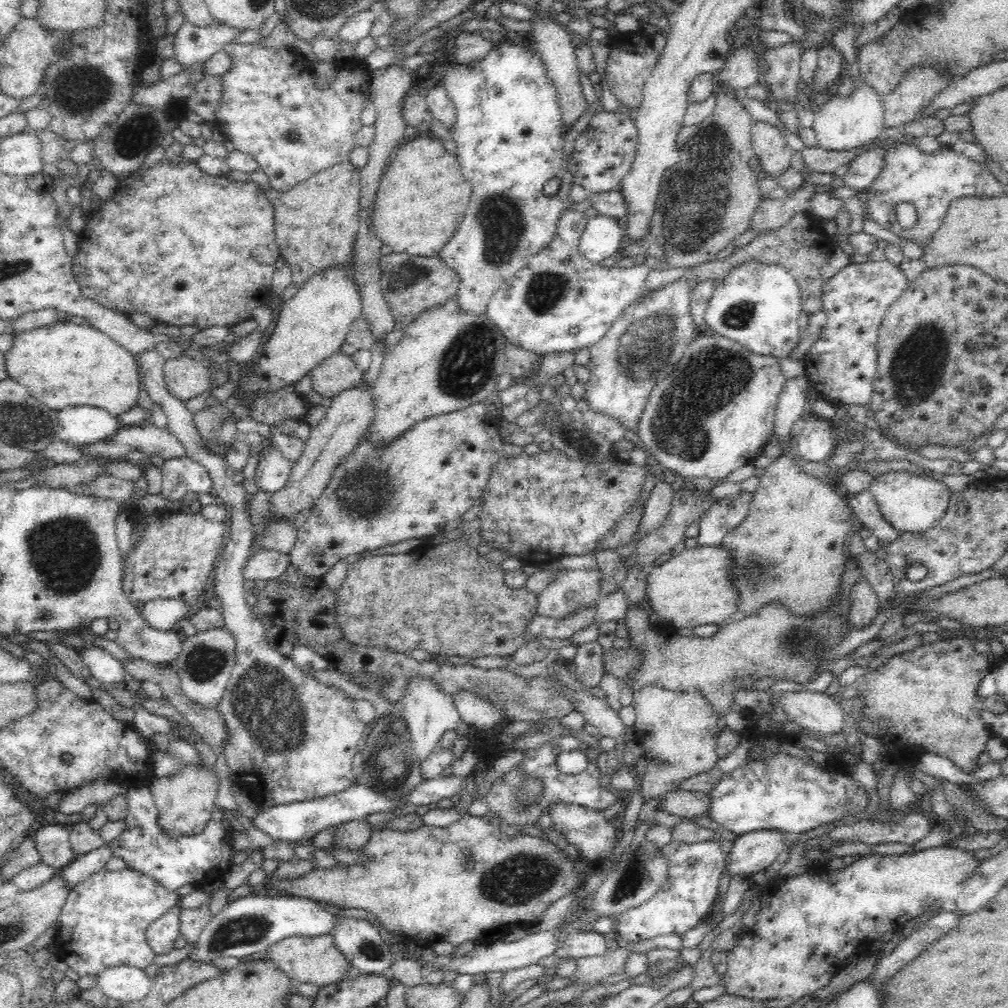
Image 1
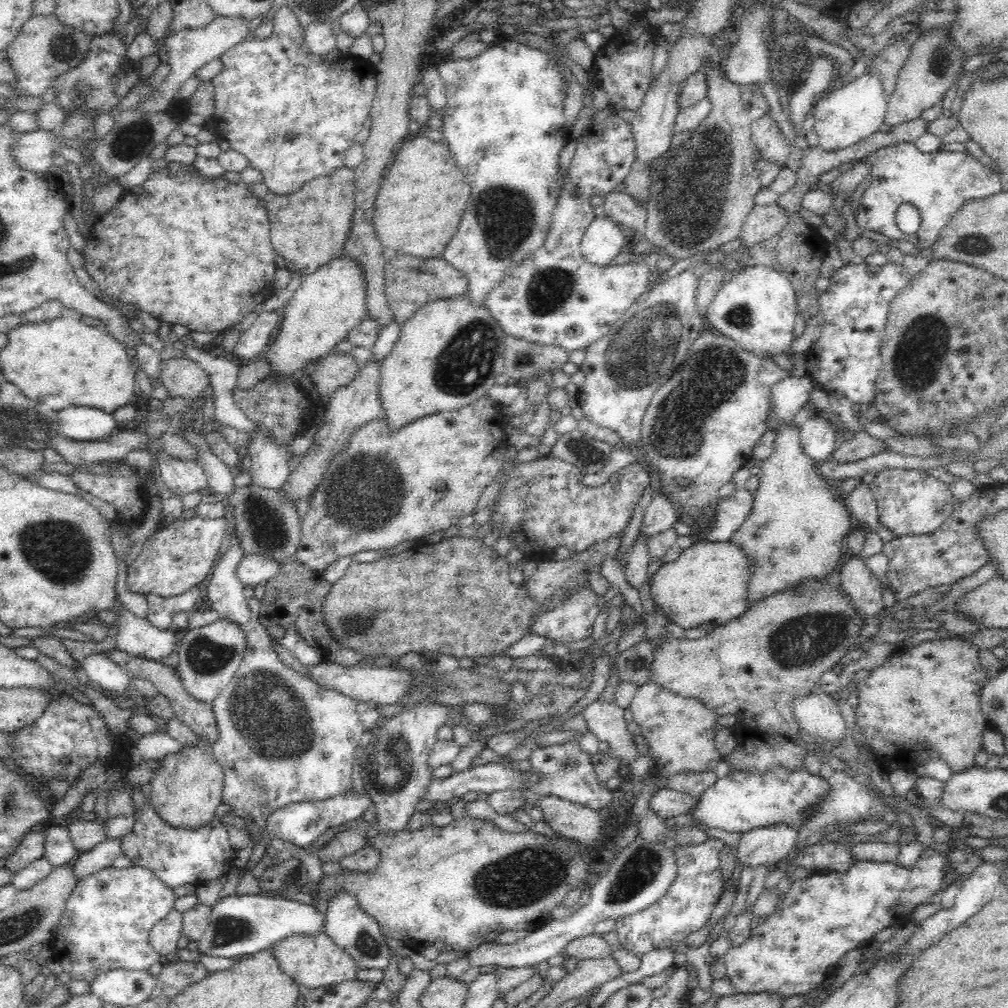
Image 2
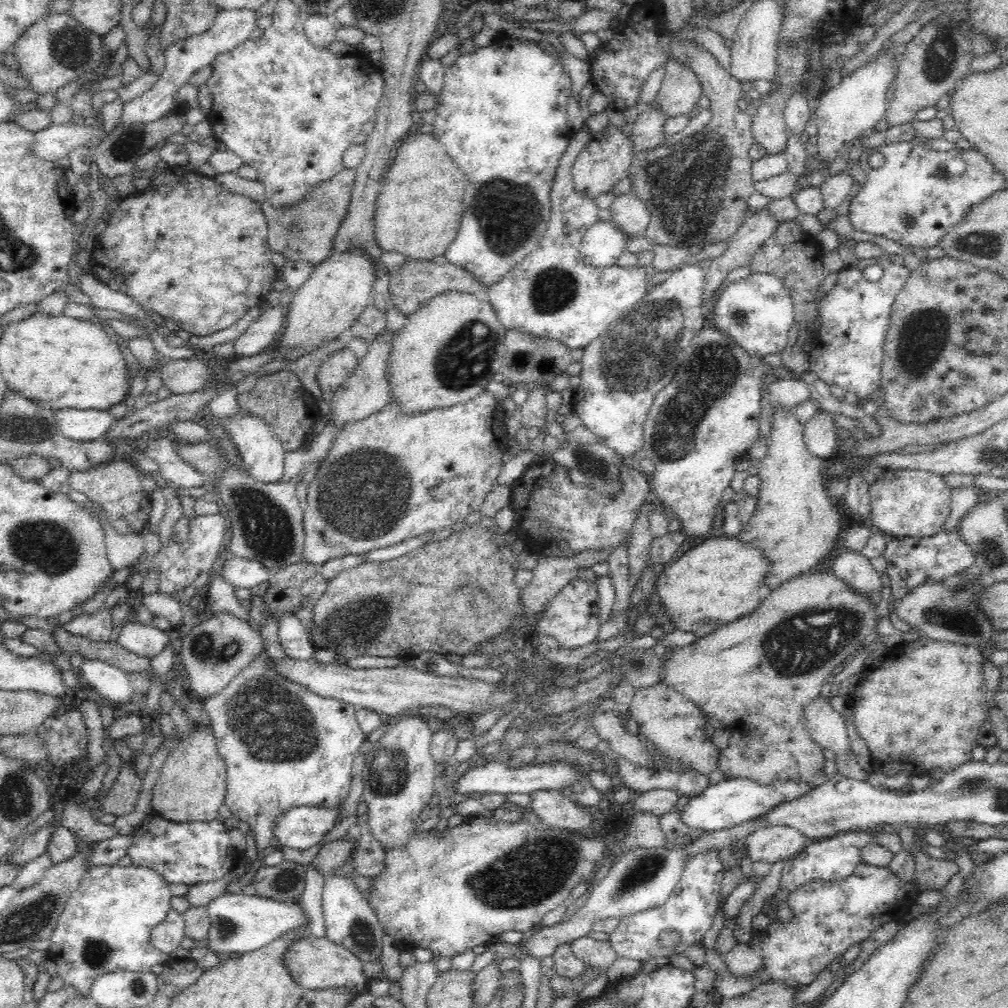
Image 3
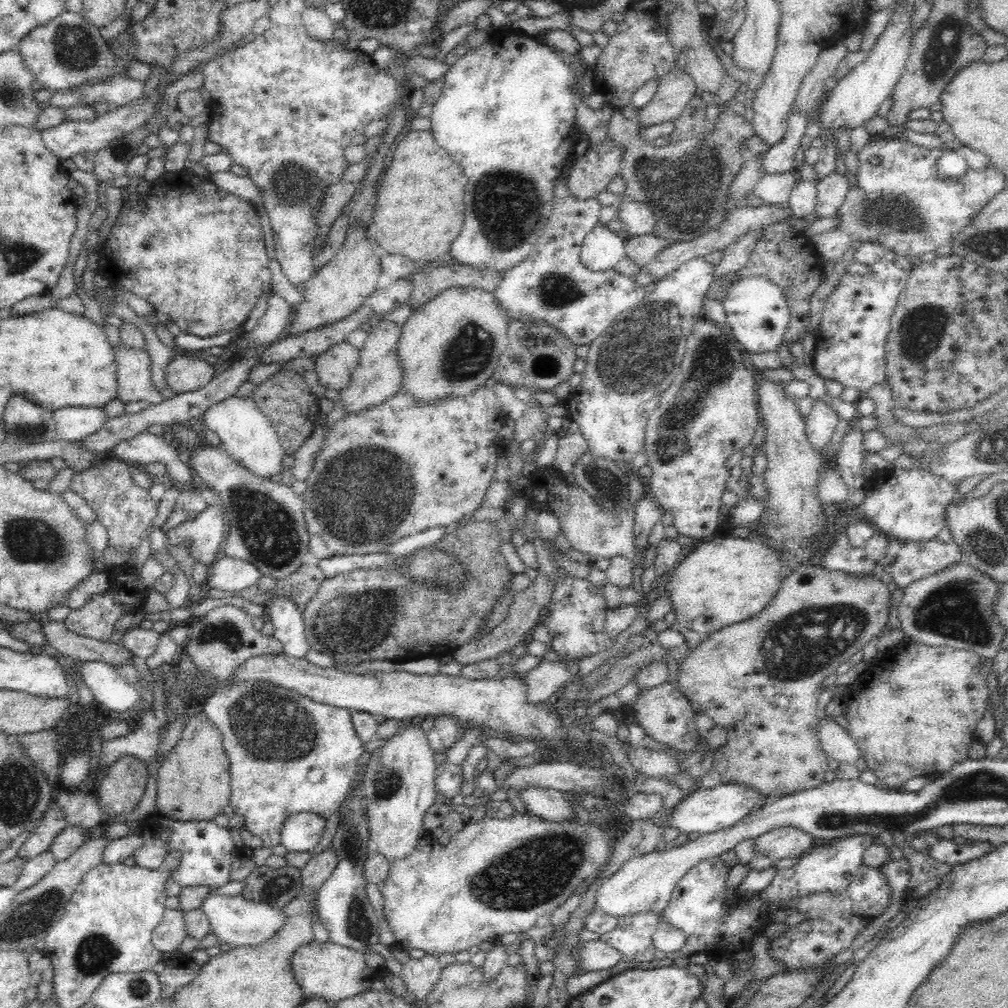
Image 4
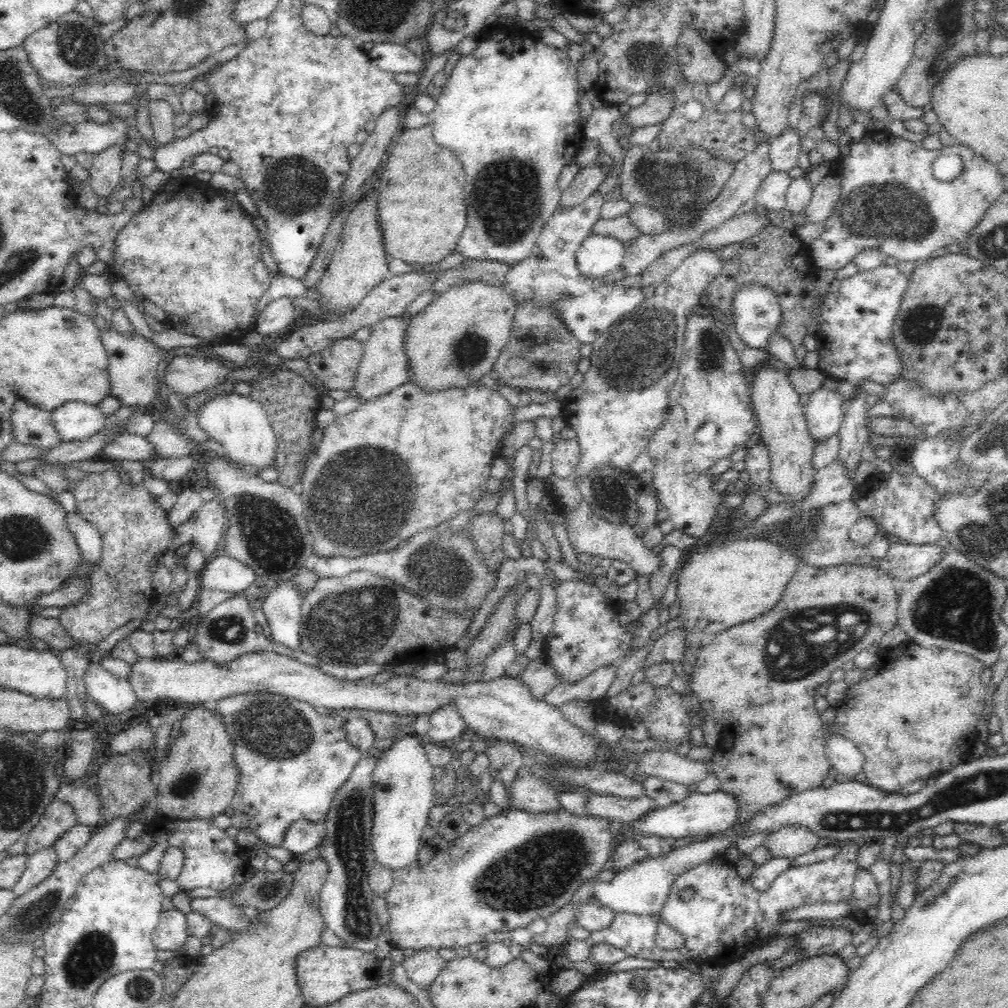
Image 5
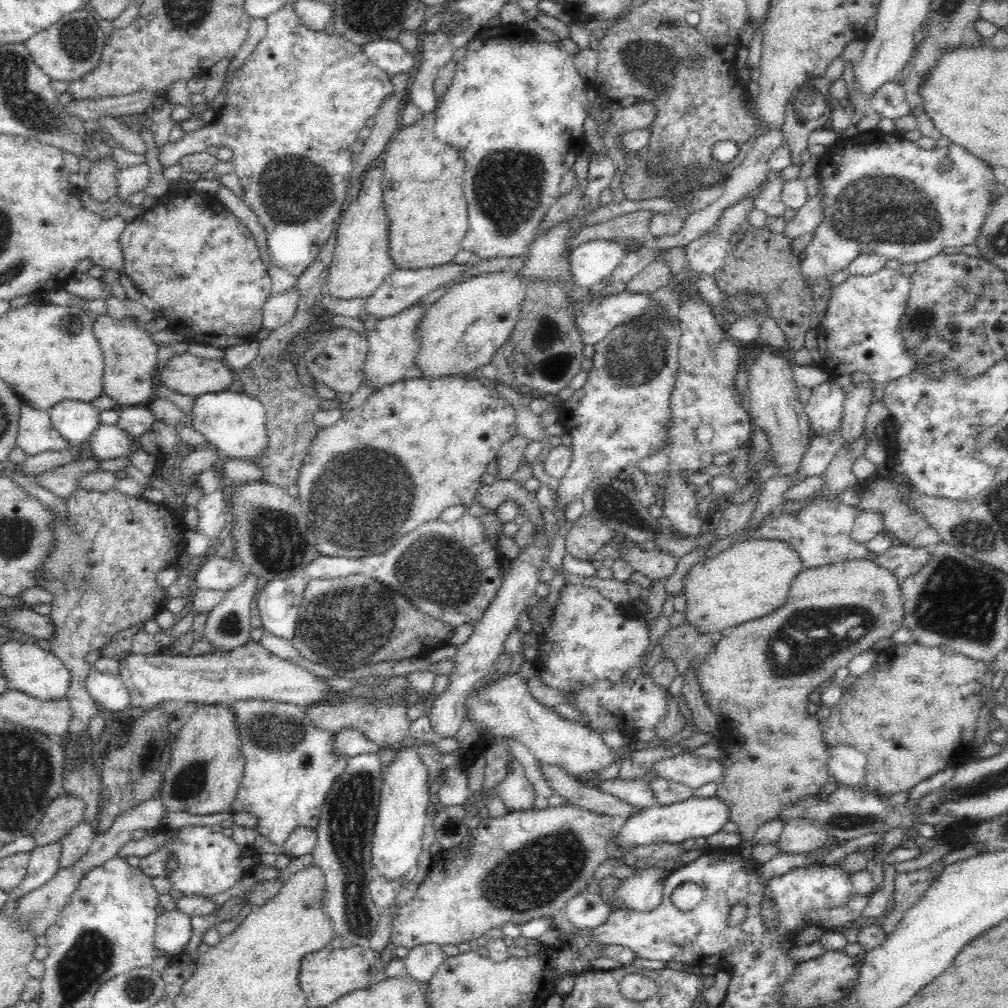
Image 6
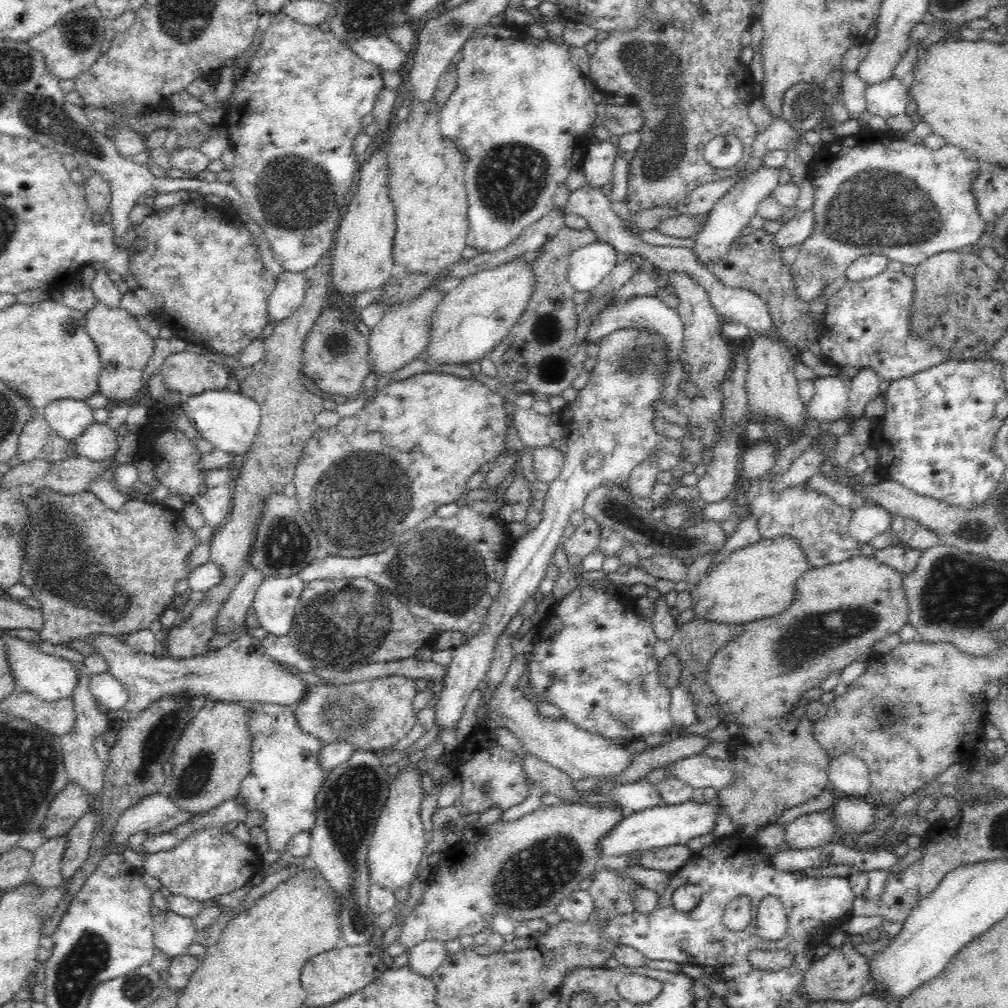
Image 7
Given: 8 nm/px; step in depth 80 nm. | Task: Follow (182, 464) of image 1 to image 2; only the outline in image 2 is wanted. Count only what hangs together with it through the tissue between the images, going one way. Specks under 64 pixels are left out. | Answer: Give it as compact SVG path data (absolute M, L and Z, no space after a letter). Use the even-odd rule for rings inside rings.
M156 451L156 462L160 469L160 479L174 491L183 495L200 491L207 487L207 477L196 461L182 461L164 451Z

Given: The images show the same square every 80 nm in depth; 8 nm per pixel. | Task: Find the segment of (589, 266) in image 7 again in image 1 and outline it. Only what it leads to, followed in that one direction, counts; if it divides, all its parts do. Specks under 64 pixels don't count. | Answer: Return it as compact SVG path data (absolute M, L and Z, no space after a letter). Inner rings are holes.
M599 213L589 218L579 240L580 254L592 263L600 263L609 256L620 254L624 229L624 225L614 218Z

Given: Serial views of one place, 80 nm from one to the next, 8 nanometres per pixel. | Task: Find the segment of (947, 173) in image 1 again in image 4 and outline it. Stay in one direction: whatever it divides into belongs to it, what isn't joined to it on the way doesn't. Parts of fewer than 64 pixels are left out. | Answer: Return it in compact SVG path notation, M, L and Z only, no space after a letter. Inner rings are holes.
M879 133L870 134L870 138L868 142L862 146L862 148L856 153L858 168L855 175L856 184L853 186L849 186L848 192L846 192L846 196L840 204L840 208L835 215L837 215L840 220L839 225L835 225L834 228L829 229L826 232L822 232L820 234L815 235L811 238L812 246L814 247L814 251L816 251L816 255L822 259L824 264L826 263L834 263L840 262L844 253L848 250L850 252L854 252L855 248L860 246L862 243L876 243L878 245L884 246L886 252L889 253L890 256L903 257L905 260L908 260L912 257L919 257L922 255L927 256L928 258L936 252L940 246L944 246L950 244L953 240L953 236L957 235L960 231L963 231L968 224L971 224L972 220L974 220L974 216L978 215L980 210L984 210L984 207L996 194L1002 192L1004 190L1004 180L1005 176L990 162L990 159L985 154L981 152L976 152L974 149L968 147L960 147L958 152L963 155L966 159L967 170L964 172L964 175L959 175L954 178L953 181L942 182L936 177L936 160L940 156L945 153L946 150L935 147L932 149L928 149L926 147L918 146L910 141L901 138L882 138ZM878 159L878 163L871 163L870 160Z

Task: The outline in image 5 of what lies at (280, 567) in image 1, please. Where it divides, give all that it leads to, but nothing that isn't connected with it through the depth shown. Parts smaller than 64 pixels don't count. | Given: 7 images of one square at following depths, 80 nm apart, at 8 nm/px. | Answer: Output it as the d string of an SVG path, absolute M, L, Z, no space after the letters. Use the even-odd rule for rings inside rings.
M227 554L208 560L199 579L200 587L222 592L243 592L254 582L252 568Z

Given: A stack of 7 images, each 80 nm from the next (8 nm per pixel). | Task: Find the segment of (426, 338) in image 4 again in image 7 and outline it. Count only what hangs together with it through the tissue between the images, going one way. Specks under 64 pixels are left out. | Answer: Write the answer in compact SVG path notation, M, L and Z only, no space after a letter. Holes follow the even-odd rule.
M521 256L461 279L432 313L430 340L424 352L429 362L466 364L486 357L526 310L534 283L533 267Z

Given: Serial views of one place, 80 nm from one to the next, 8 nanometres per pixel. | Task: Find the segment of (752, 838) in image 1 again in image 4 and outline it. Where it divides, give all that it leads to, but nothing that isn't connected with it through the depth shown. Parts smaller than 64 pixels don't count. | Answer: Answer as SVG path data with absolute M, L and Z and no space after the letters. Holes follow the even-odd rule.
M780 827L757 836L755 850L775 862L790 857L800 857L817 842L815 837L799 828Z

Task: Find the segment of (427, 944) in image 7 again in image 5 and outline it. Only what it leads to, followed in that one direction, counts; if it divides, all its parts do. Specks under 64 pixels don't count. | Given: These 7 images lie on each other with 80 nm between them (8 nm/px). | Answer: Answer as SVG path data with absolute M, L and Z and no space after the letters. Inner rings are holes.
M424 947L420 949L413 956L405 958L402 966L409 979L422 989L426 989L438 977L445 966L445 961L435 948Z

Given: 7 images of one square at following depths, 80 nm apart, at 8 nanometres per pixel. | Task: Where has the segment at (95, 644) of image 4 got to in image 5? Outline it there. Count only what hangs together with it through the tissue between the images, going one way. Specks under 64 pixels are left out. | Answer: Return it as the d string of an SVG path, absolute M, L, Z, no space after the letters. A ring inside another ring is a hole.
M31 610L28 616L26 631L28 634L40 638L56 651L74 646L74 639L64 631L58 617L42 617L37 614L36 610Z

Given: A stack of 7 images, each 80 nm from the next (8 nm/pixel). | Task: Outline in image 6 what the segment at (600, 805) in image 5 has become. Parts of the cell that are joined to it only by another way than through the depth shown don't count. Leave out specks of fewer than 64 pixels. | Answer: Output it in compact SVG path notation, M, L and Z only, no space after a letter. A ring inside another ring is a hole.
M536 759L536 767L548 785L552 787L554 794L566 799L570 805L608 816L620 816L623 819L630 818L637 811L626 801L620 800L620 798L612 796L598 787L584 785L559 766L539 762Z

